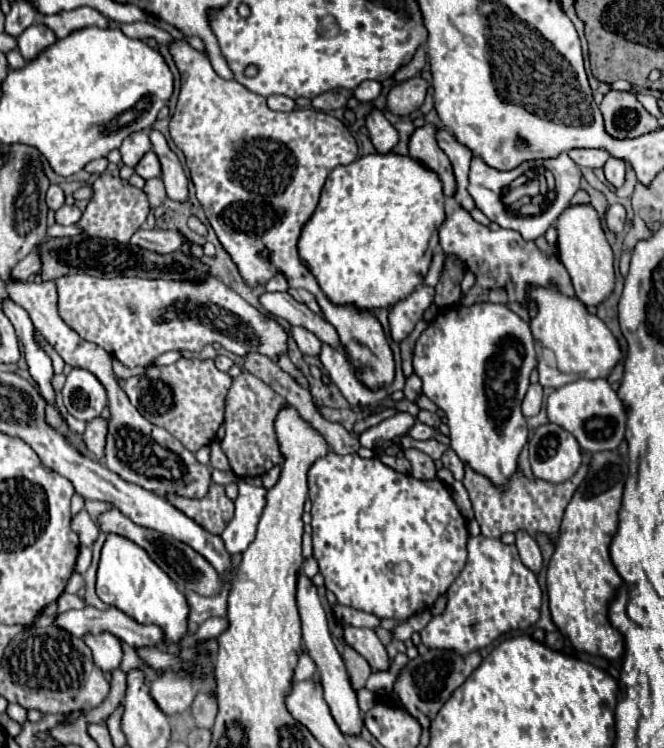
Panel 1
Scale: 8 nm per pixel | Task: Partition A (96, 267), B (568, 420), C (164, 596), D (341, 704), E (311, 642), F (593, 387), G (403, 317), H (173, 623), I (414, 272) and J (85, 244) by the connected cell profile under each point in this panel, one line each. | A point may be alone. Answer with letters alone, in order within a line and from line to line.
A J
B F
C H
D E
G
I

